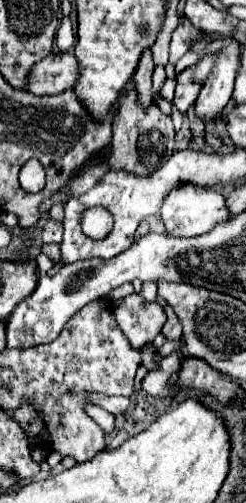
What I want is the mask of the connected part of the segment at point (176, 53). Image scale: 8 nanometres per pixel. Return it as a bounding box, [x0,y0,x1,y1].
[169,20,201,64]

